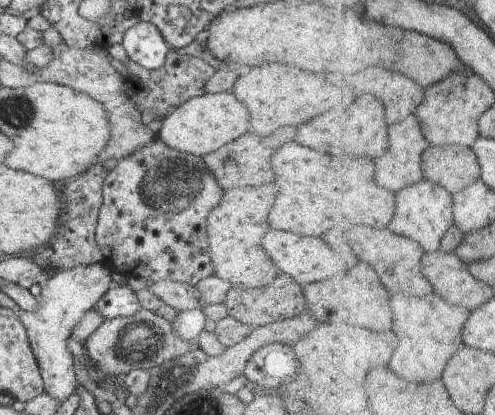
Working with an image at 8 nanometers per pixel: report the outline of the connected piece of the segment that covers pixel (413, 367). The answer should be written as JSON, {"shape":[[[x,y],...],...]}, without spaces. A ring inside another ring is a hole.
{"shape":[[[397,294],[393,298],[393,308],[397,312],[395,330],[401,336],[401,348],[395,354],[393,370],[415,382],[441,380],[453,356],[465,346],[463,332],[473,312],[467,306],[447,302],[441,294],[431,294],[425,298]]]}

